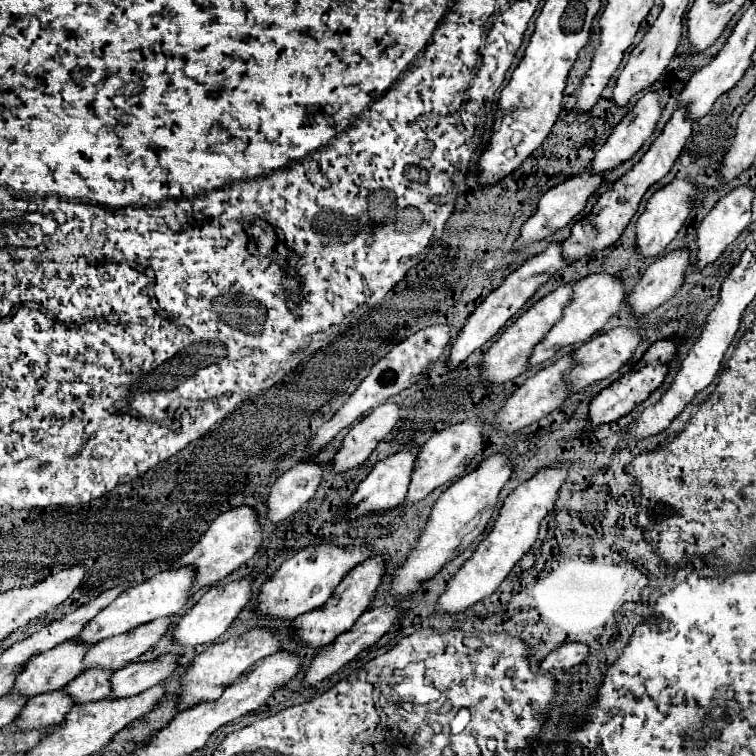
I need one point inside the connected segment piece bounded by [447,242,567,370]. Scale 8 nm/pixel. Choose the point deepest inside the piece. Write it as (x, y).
(489, 317)

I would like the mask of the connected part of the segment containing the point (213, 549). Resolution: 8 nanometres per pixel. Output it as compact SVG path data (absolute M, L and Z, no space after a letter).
M249 506L233 508L225 514L221 514L219 518L215 518L213 524L209 526L209 530L201 536L201 540L185 556L177 558L173 562L173 566L175 568L191 566L195 570L195 582L191 586L191 594L195 594L203 586L211 586L211 584L223 580L227 574L231 574L241 564L245 564L249 558L253 558L253 554L257 552L257 548L261 544L261 534L263 532L261 532L261 526L257 524L253 508L249 508Z

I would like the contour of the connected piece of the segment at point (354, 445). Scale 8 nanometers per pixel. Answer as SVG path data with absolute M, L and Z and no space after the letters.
M381 404L359 420L343 438L341 448L333 456L333 472L347 472L367 460L375 446L393 430L399 418L397 404Z

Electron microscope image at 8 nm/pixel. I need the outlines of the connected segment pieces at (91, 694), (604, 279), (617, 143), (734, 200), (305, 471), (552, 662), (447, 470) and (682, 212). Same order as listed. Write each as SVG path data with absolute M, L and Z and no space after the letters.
M85 670L73 678L63 690L73 698L73 704L87 704L103 700L109 694L109 674L111 670Z
M591 274L583 280L579 280L573 286L573 298L571 302L563 308L563 316L555 322L555 326L549 330L549 334L533 348L531 356L529 356L529 364L527 368L539 366L545 360L553 358L563 346L573 346L573 344L581 344L591 340L591 336L599 330L603 330L603 326L607 324L607 320L621 308L625 306L625 290L621 286L621 282L615 276L609 274Z
M647 92L635 108L619 122L603 148L595 154L591 162L593 174L605 174L627 162L643 142L653 134L655 124L661 116L661 104L655 92Z
M739 186L737 190L729 192L725 198L721 198L715 208L703 218L703 222L697 228L697 270L703 270L705 266L713 264L721 258L721 254L727 250L727 246L749 226L751 222L751 202L753 202L753 188Z
M299 462L289 472L279 476L267 496L267 520L277 524L295 514L305 502L309 502L323 478L323 466L311 462Z
M569 642L569 644L563 644L561 648L553 650L551 654L547 654L539 668L541 670L567 670L567 668L573 668L577 664L581 664L589 654L589 648L581 642Z
M471 418L467 422L461 424L453 424L449 428L445 428L443 432L433 434L423 448L419 448L417 452L417 462L411 474L411 484L407 490L405 500L401 502L401 506L409 506L413 502L423 500L427 494L431 494L435 488L439 488L445 482L451 482L455 478L459 478L465 468L469 466L469 462L473 460L473 456L483 448L483 420L481 418Z
M675 180L673 184L661 188L659 192L655 192L649 202L647 202L647 208L645 212L637 218L637 224L635 224L635 252L641 254L641 256L659 256L667 246L669 242L677 236L679 228L683 226L685 218L689 216L691 212L691 198L693 198L693 184L689 180Z

